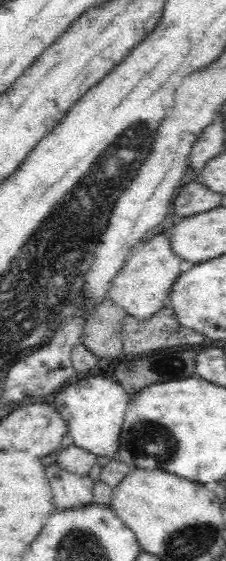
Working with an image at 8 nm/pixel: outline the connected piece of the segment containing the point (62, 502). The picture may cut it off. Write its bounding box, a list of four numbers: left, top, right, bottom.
[45,460,94,510]

